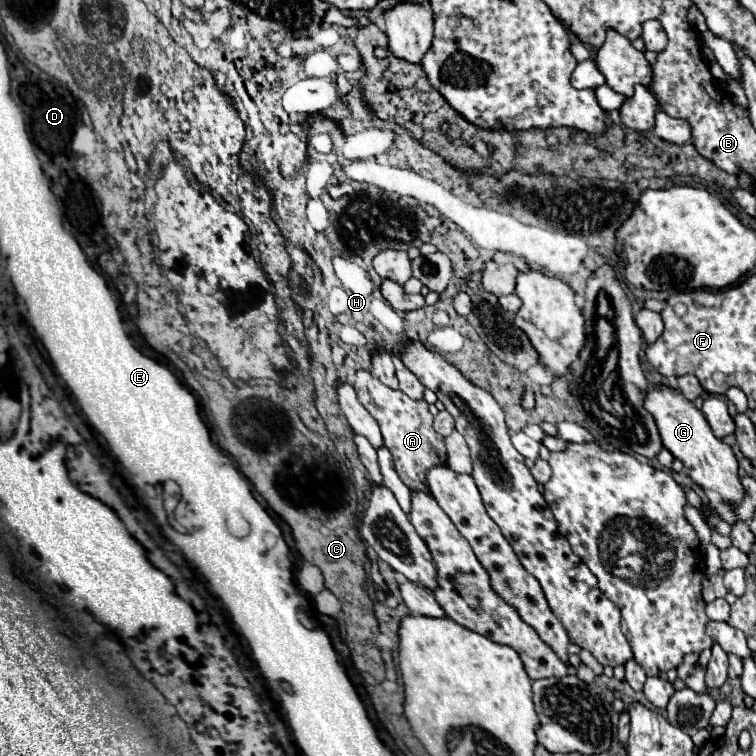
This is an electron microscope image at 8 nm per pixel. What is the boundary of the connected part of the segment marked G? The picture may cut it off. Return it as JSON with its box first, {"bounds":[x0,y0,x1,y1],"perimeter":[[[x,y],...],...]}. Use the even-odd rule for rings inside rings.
{"bounds":[644,387,744,505],"perimeter":[[[648,387],[644,407],[654,415],[664,447],[678,461],[682,461],[686,469],[690,469],[688,475],[692,477],[692,481],[698,483],[702,489],[716,491],[718,495],[722,495],[722,501],[740,505],[740,501],[744,499],[744,485],[738,475],[738,461],[734,449],[712,433],[702,411],[698,411],[694,403],[688,401],[678,389],[668,387]]]}

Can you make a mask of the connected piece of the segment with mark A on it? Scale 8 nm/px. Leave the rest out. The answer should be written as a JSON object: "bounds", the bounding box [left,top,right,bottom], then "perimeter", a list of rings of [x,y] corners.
{"bounds":[352,371,446,493],"perimeter":[[[358,371],[352,379],[352,387],[360,403],[368,409],[368,413],[378,421],[384,437],[386,449],[392,453],[396,473],[412,491],[428,493],[428,469],[432,465],[446,465],[446,445],[444,437],[432,427],[432,413],[428,411],[426,401],[414,401],[408,395],[386,387],[382,381],[374,379],[368,371]]]}

